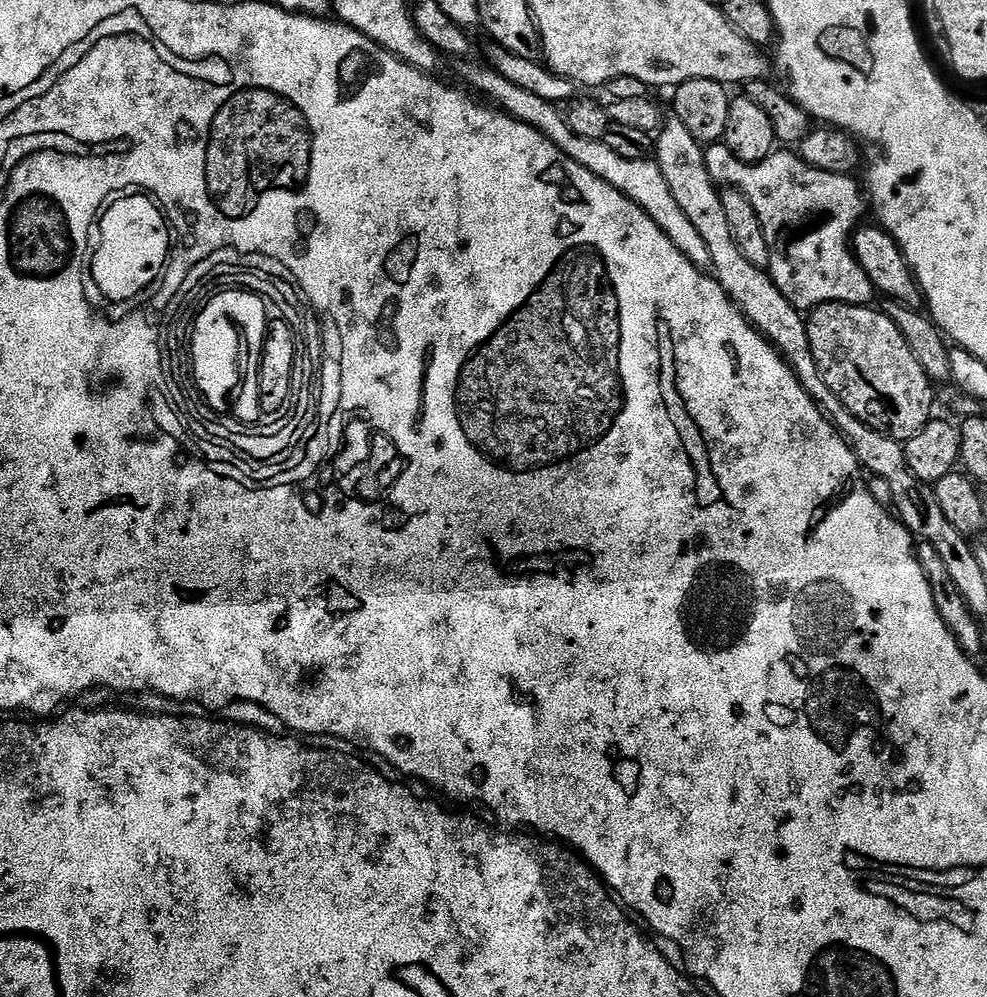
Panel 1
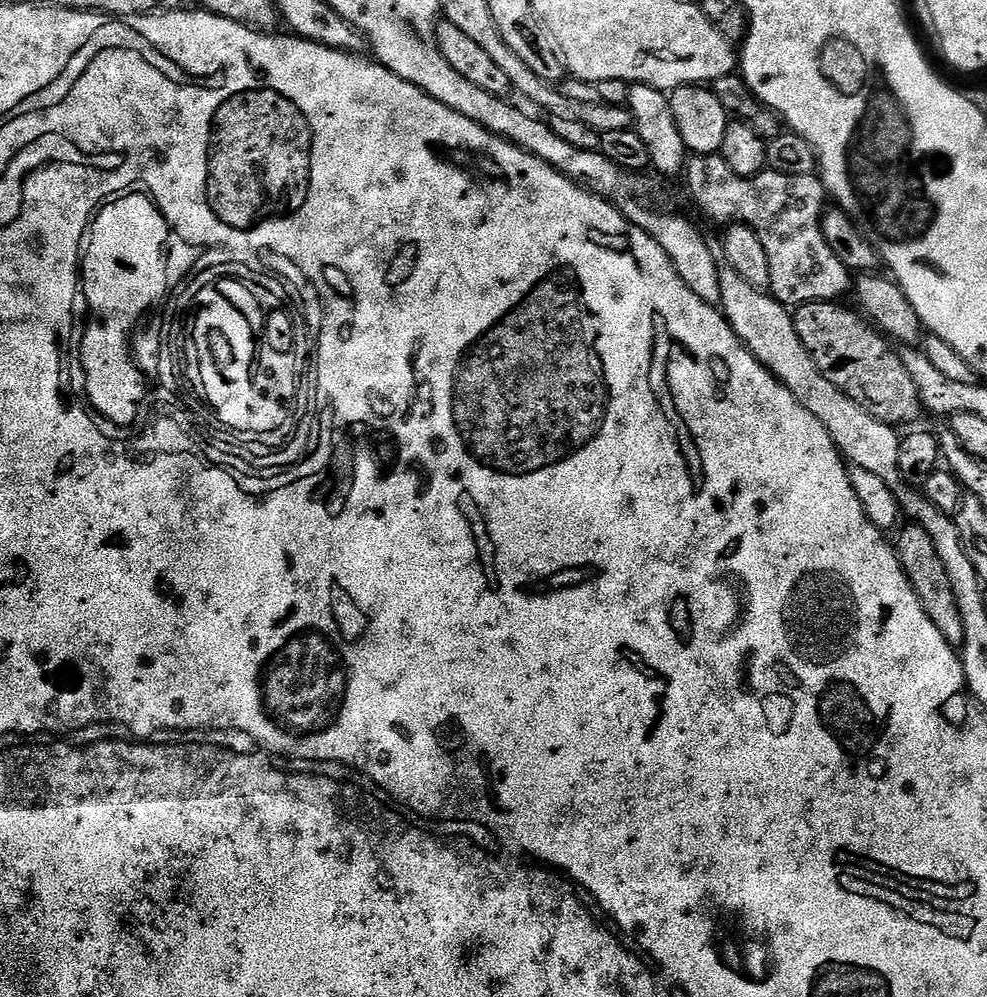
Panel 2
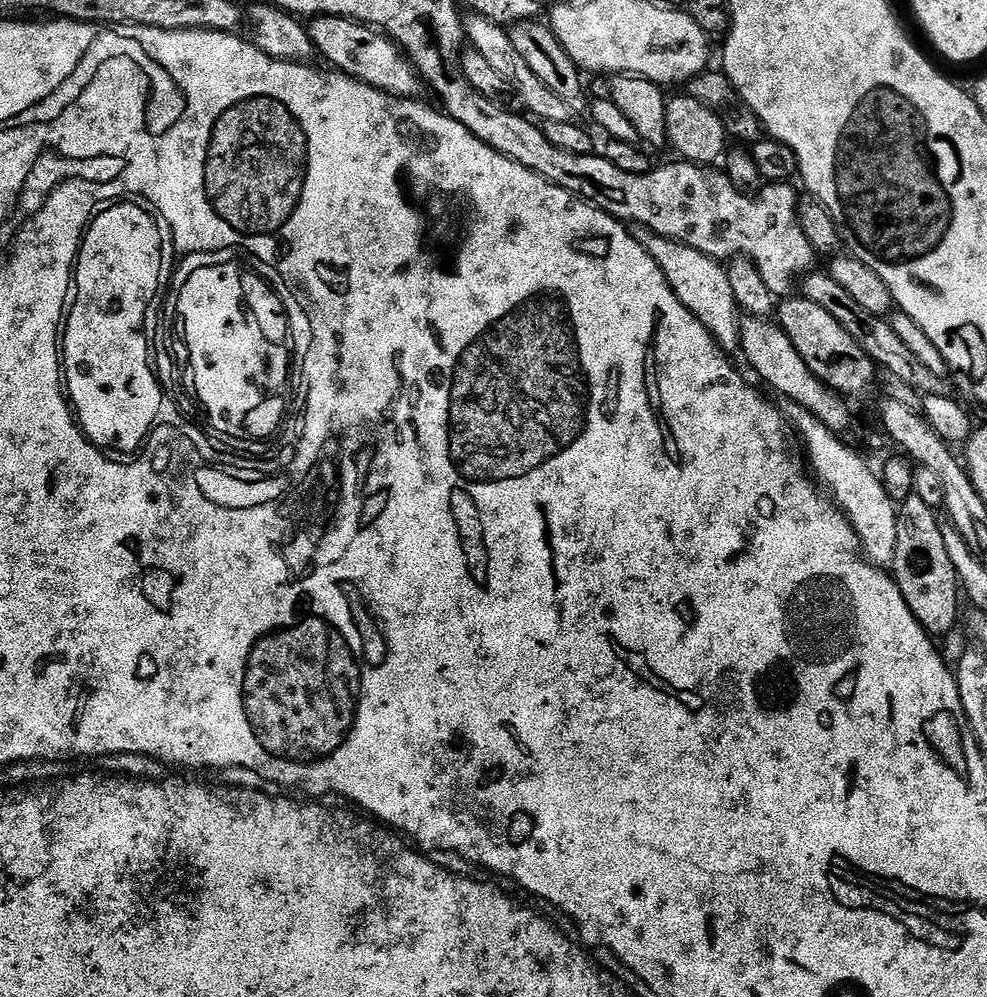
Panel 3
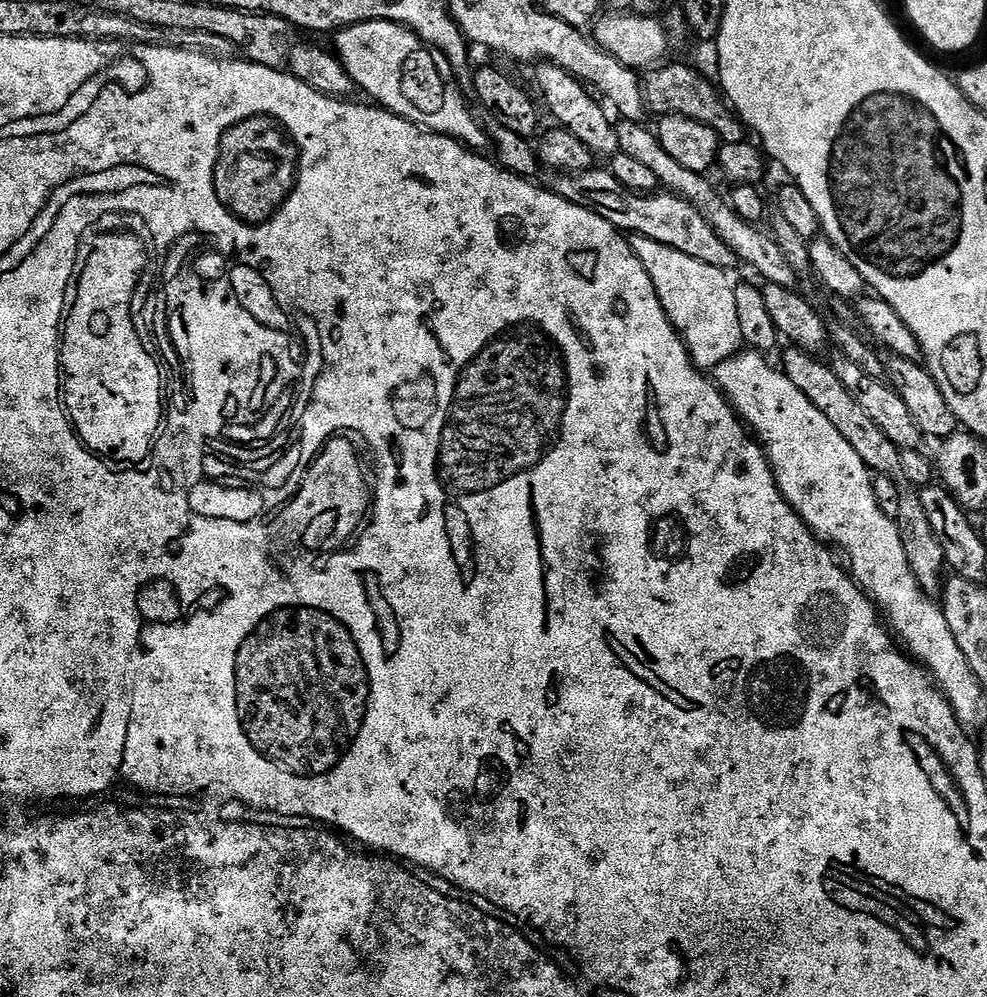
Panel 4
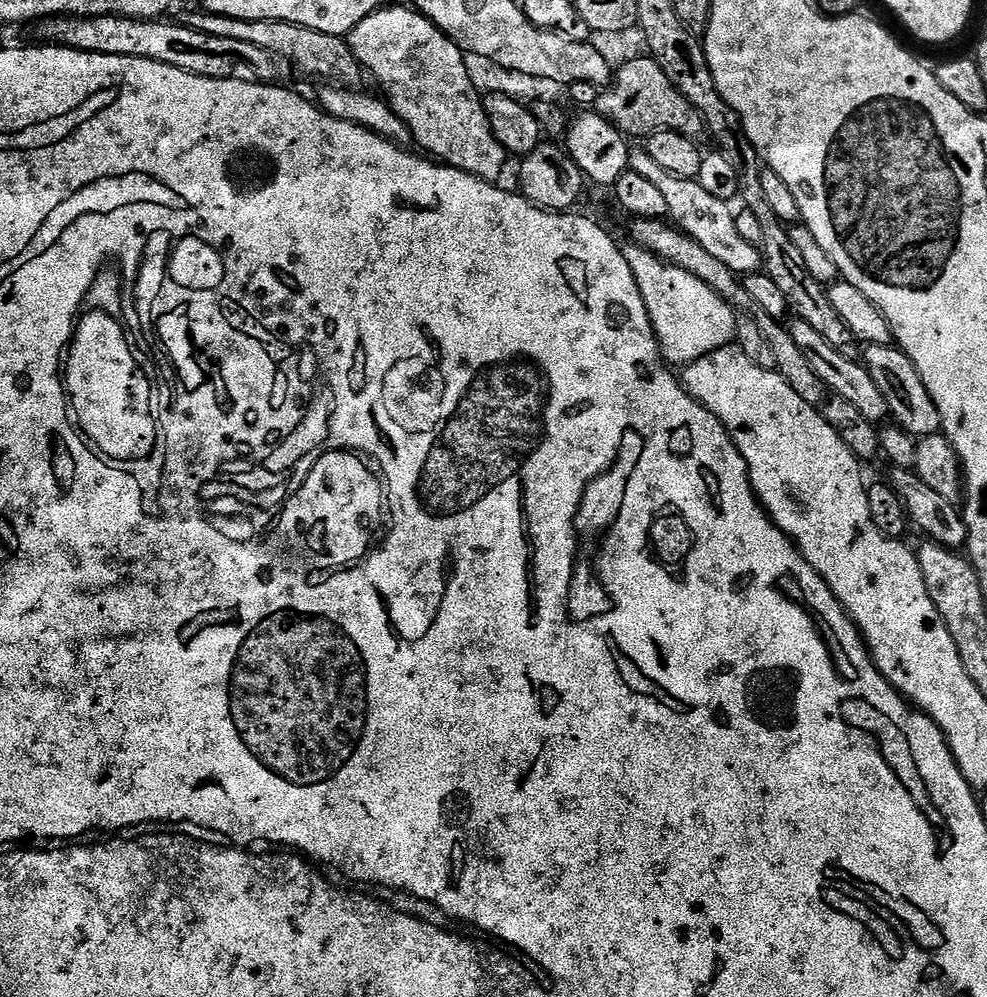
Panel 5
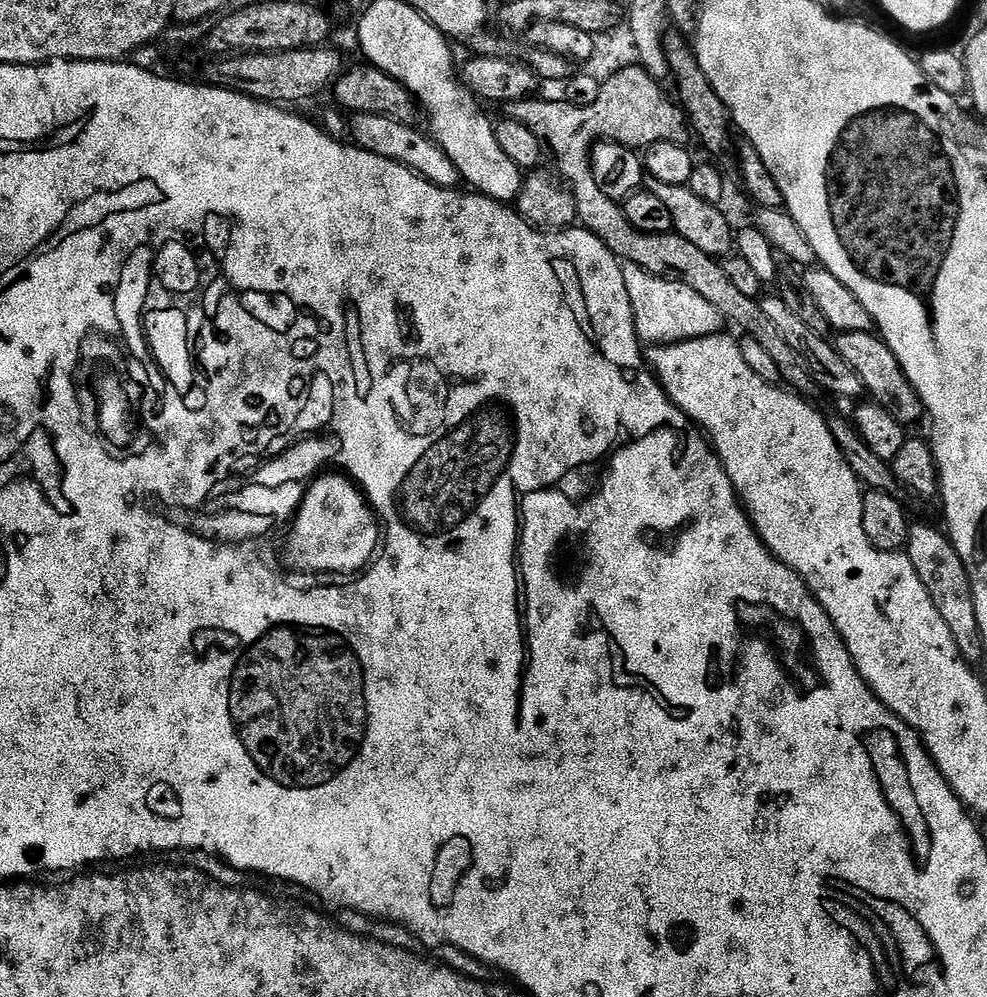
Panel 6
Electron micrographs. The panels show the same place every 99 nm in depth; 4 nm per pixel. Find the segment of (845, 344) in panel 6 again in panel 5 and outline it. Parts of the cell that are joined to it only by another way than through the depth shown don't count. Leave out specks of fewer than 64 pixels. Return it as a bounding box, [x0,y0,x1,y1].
[862,344,941,438]

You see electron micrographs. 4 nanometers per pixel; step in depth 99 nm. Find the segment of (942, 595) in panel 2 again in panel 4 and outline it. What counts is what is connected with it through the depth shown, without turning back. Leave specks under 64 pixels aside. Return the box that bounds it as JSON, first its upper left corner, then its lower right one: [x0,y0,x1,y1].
[782,346,946,597]

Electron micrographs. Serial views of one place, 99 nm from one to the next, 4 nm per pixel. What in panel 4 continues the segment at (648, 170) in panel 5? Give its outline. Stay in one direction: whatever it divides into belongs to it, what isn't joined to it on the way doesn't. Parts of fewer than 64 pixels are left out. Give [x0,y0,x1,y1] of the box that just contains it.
[616,120,798,289]

